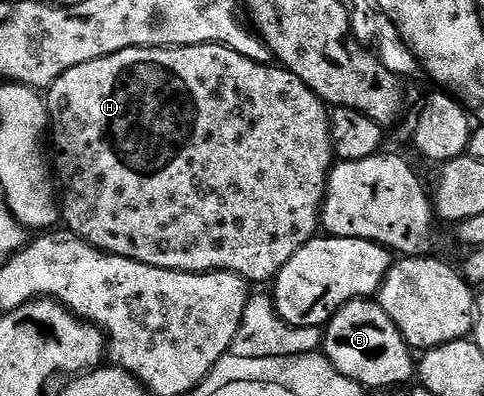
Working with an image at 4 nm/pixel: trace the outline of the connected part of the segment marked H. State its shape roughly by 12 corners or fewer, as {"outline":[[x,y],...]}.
{"outline":[[227,45],[44,97],[65,228],[273,282],[319,232],[330,114]]}

